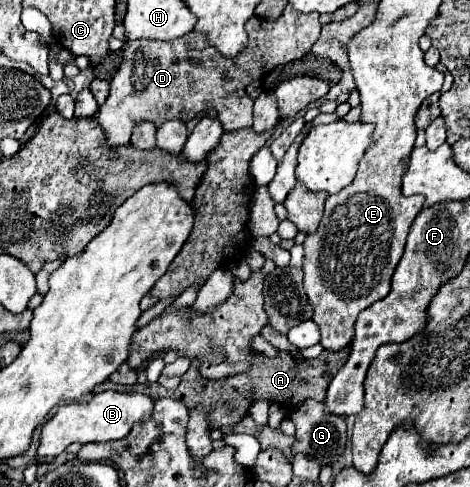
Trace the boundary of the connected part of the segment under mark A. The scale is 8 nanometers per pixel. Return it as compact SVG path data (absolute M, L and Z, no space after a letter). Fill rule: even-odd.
M350 347L340 349L340 351L326 351L324 349L316 359L302 359L302 361L294 359L286 351L282 351L280 357L274 357L274 359L258 353L254 357L254 363L252 363L248 373L240 373L240 375L234 375L234 377L228 377L222 381L206 381L206 379L198 377L198 365L190 365L190 369L182 375L182 383L176 391L174 389L168 391L158 383L148 383L148 385L138 383L138 385L126 387L126 389L144 393L152 399L170 397L170 399L182 401L188 409L204 407L208 413L210 429L220 429L220 427L238 423L248 413L248 407L256 399L268 399L268 401L274 401L274 403L288 407L288 409L294 409L298 403L302 403L306 399L324 401L326 389L328 389L334 373L338 373L338 369L348 361L348 355L350 355Z

